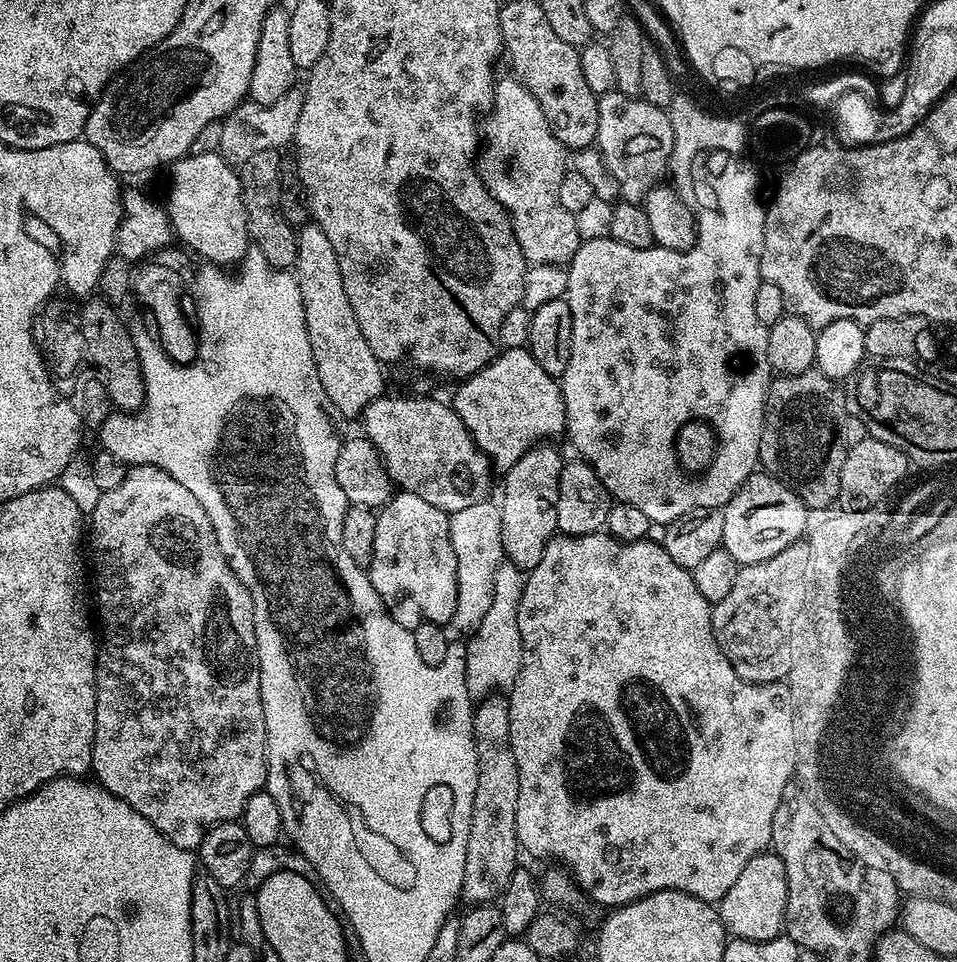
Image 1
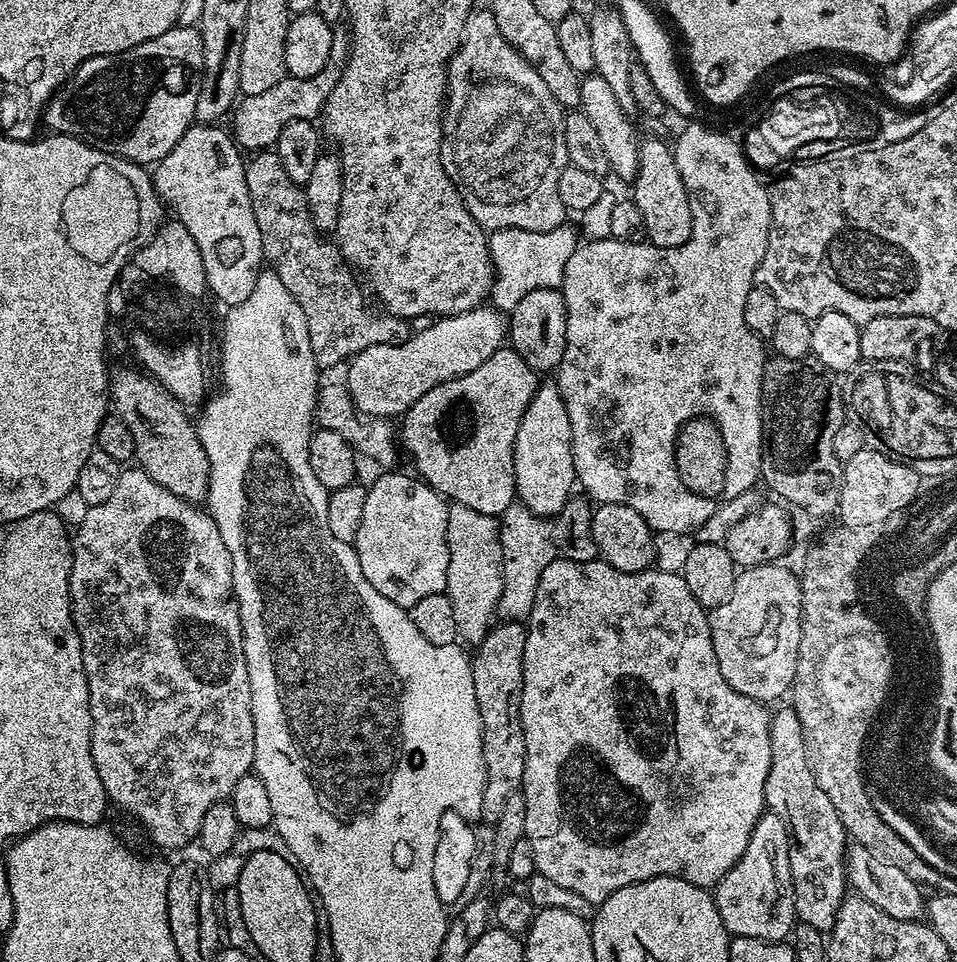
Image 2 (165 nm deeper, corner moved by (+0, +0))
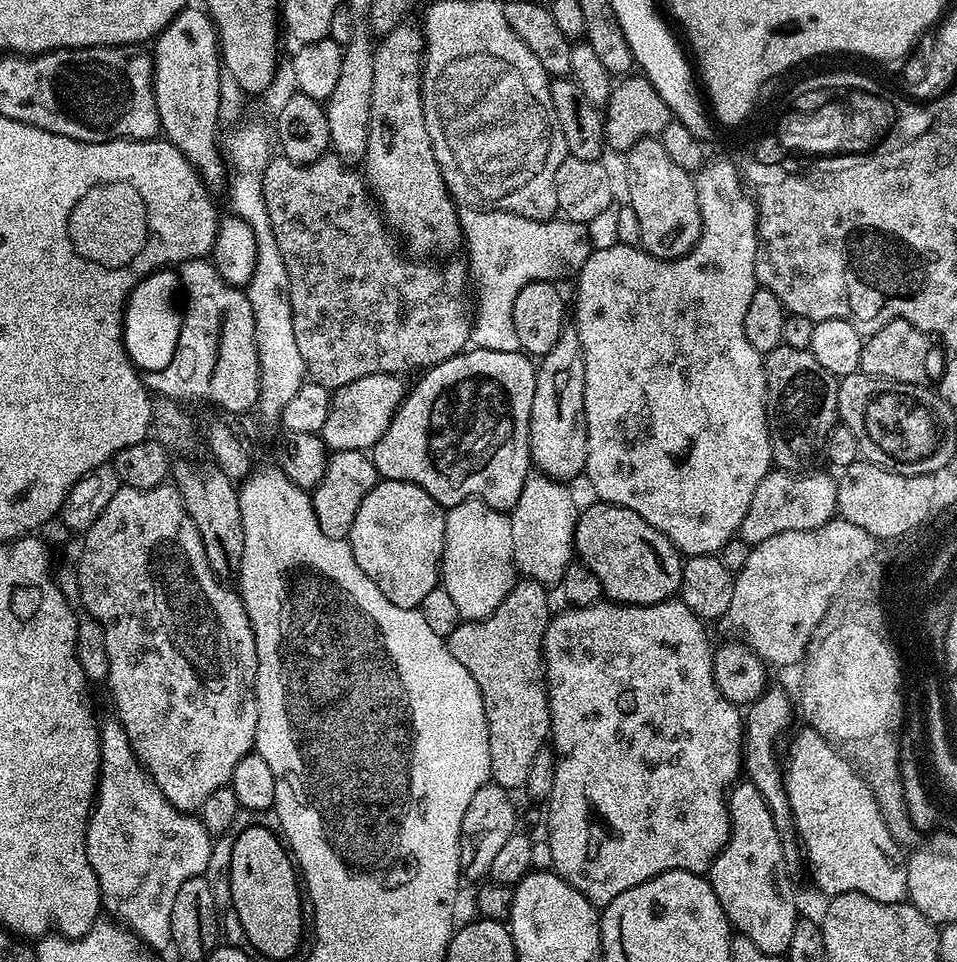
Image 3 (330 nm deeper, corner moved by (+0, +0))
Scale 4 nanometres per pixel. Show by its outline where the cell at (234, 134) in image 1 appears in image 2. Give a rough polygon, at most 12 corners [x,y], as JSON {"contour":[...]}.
{"contour":[[333,27],[330,58],[310,78],[287,76],[233,109],[233,139],[275,147],[298,120],[315,121],[342,78],[352,33]]}

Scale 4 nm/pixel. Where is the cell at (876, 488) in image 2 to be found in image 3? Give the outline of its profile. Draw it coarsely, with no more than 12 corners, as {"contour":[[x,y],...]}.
{"contour":[[846,466],[839,519],[891,542],[934,502],[934,477]]}

